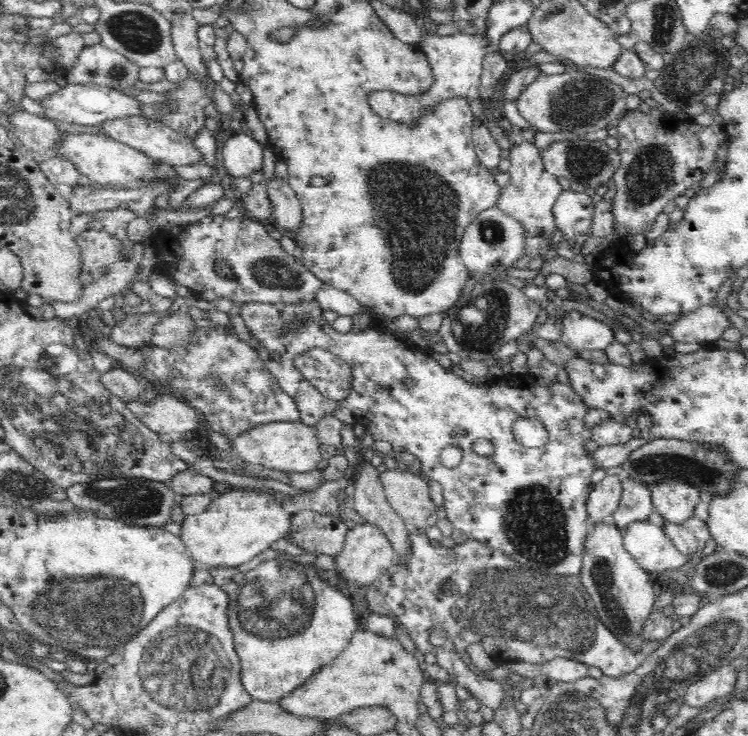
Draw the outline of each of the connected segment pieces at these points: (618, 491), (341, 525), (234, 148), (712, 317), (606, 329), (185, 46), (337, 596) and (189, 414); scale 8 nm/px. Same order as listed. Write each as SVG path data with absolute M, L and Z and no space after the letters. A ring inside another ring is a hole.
M607 474L593 486L587 498L589 525L603 521L618 508L623 493L622 477L623 474Z
M310 509L292 515L292 540L305 552L333 557L342 554L349 529L339 516Z
M231 134L224 142L222 156L231 177L250 178L254 172L264 170L264 150L250 134Z
M708 304L696 308L694 312L683 313L680 318L670 322L666 330L674 342L703 342L711 345L729 327L731 323L725 312L718 305Z
M575 310L565 314L562 323L562 342L574 352L587 349L605 350L615 340L610 326Z
M176 11L171 23L171 37L173 47L178 59L180 59L190 73L196 77L205 79L205 66L201 62L201 52L199 51L198 30L200 23L192 17L192 12Z
M274 558L246 572L245 578L248 582L239 585L237 592L229 594L227 604L228 627L231 628L242 666L241 680L254 699L278 703L307 684L312 676L348 647L354 633L362 626L362 608L358 598L348 596L338 586L328 584L309 563L296 565L289 558ZM308 617L312 620L310 626L300 624L299 620L304 622Z
M160 394L152 404L145 404L142 400L128 402L130 410L149 428L152 432L168 434L172 437L181 437L186 432L197 430L201 416L175 394Z

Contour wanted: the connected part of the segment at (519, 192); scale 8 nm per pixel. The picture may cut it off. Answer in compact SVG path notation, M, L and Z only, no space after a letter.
M523 141L514 145L506 153L510 159L511 168L508 172L510 183L502 189L502 195L496 206L524 229L524 256L543 261L552 246L552 237L557 230L553 209L559 197L563 194L563 184L560 178L546 171L541 150L533 142Z

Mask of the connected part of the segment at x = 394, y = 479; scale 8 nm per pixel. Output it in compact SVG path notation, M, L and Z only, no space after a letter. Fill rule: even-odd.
M401 469L379 472L377 480L385 492L389 506L411 528L422 531L439 522L436 506L430 499L428 481L419 471Z

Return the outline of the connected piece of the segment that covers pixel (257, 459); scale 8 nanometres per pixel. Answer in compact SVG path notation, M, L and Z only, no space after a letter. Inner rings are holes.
M299 420L268 421L249 428L240 436L231 439L232 452L242 458L244 464L263 466L268 470L280 472L307 473L316 469L323 453L321 442L314 427L306 426Z

